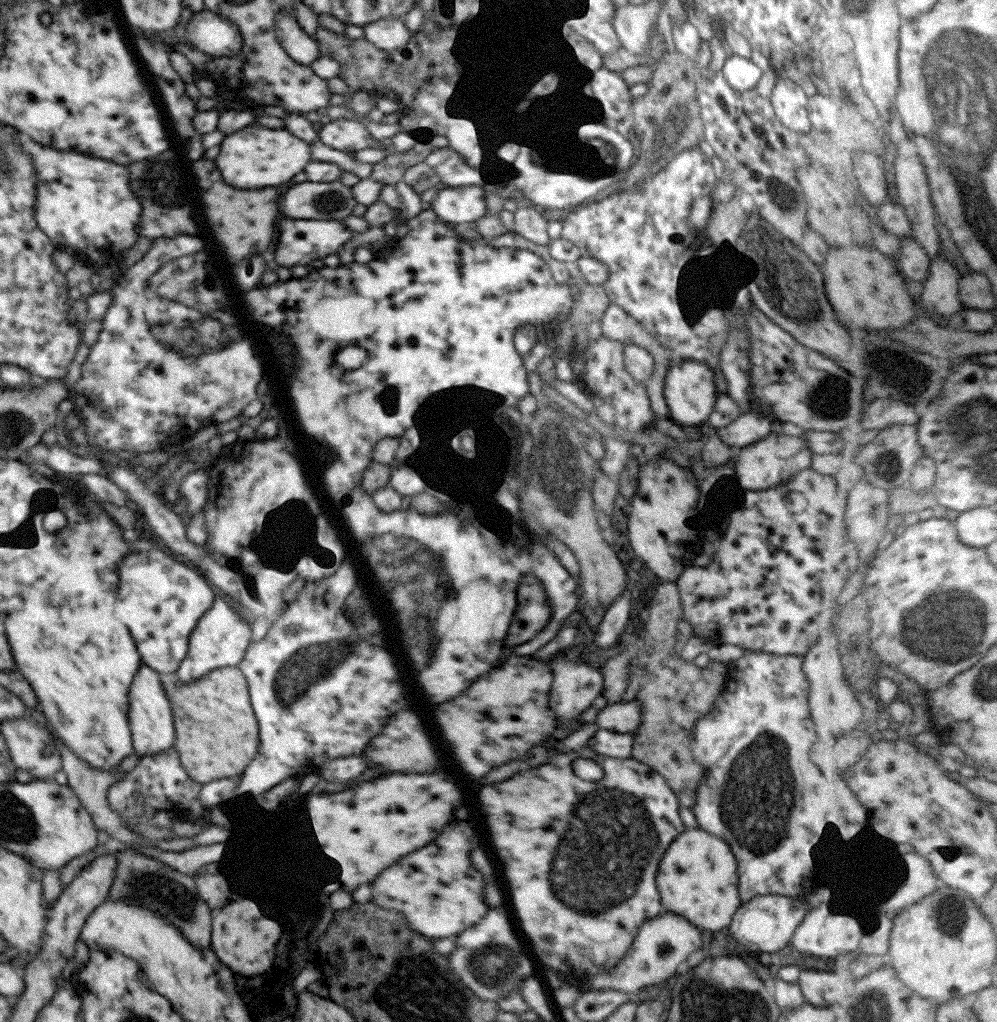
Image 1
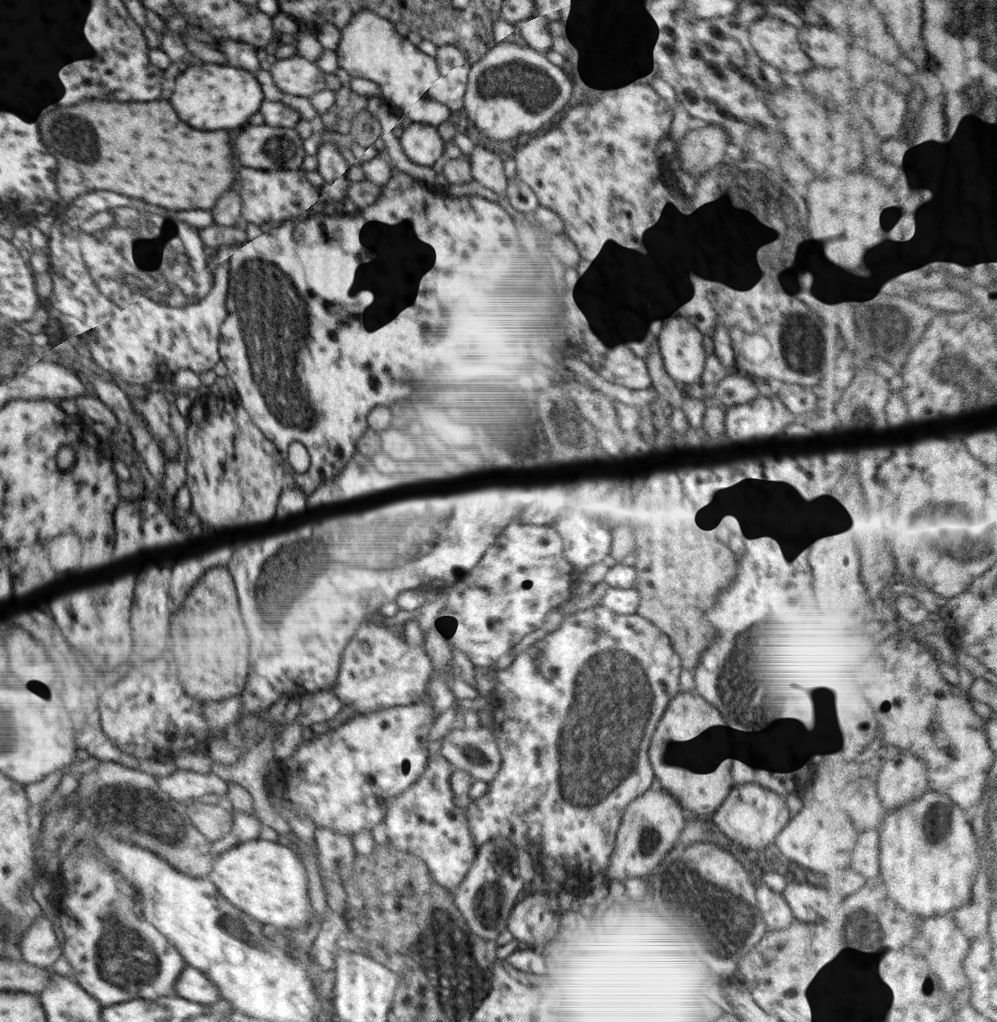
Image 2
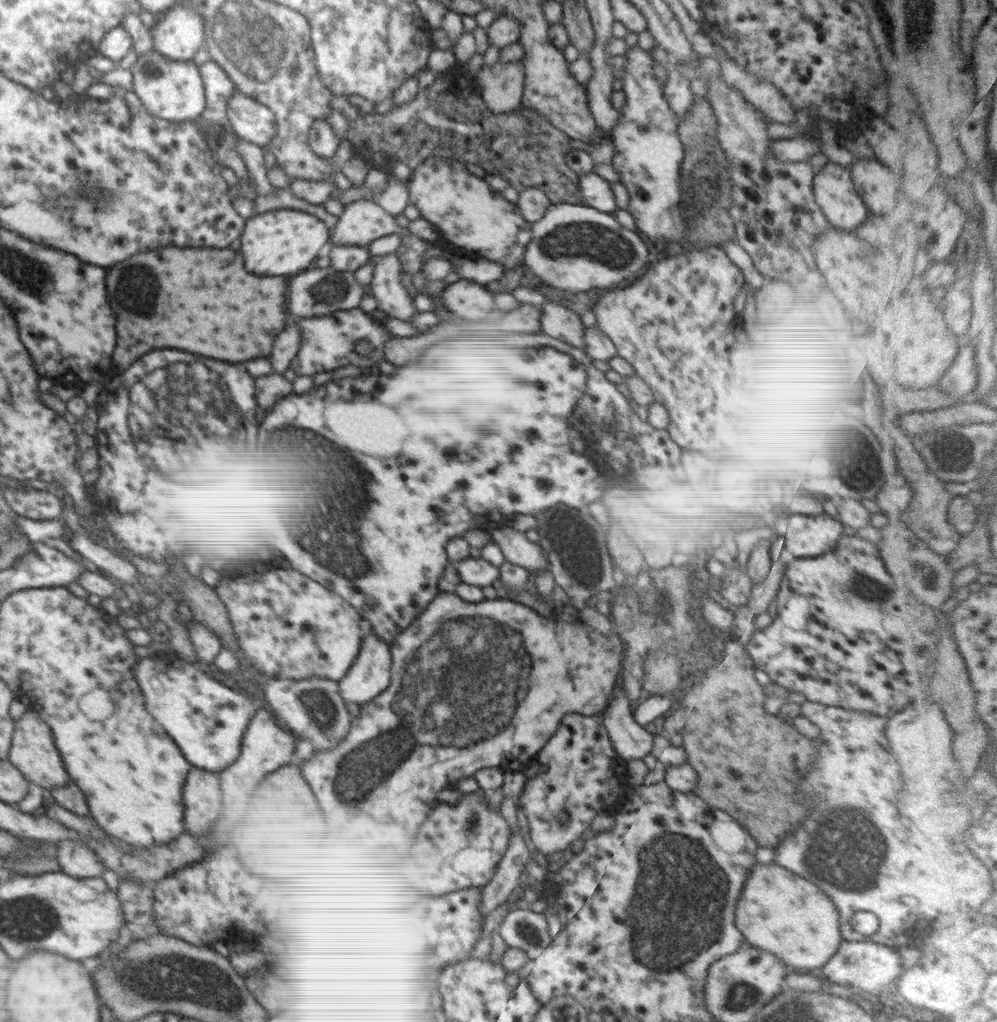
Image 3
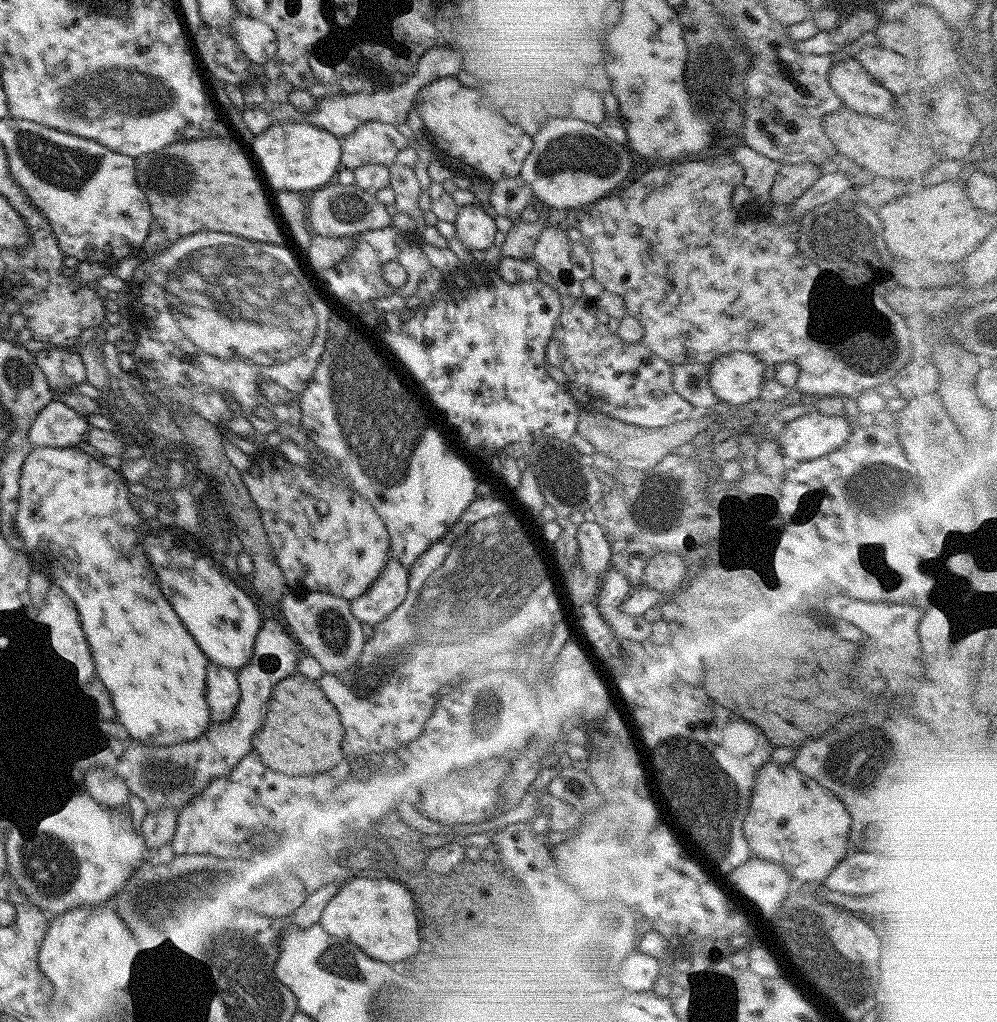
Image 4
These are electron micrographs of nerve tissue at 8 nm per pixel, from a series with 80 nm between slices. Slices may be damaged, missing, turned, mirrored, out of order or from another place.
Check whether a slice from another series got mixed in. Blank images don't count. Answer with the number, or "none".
none

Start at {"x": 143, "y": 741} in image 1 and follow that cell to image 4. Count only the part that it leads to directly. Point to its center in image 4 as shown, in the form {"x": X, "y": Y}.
{"x": 223, "y": 686}

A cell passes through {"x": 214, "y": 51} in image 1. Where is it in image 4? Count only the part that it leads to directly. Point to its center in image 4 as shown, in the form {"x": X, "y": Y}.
{"x": 256, "y": 41}

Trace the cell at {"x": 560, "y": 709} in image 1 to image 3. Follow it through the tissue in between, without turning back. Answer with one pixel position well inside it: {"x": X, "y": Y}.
{"x": 630, "y": 741}

